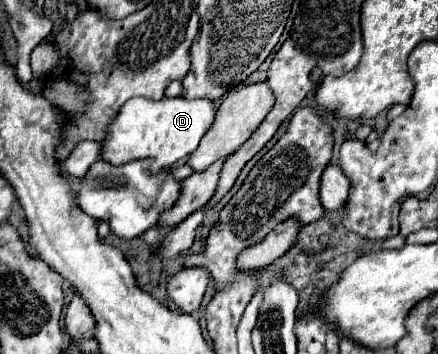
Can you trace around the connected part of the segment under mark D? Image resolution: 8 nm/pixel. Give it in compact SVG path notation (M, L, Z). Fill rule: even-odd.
M185 96L177 98L161 98L161 100L149 100L149 98L133 98L123 104L121 112L109 126L109 136L103 142L103 154L101 158L109 164L121 166L133 160L141 158L153 158L151 172L159 172L179 158L191 154L205 132L215 122L215 104L207 98L195 98L189 100Z

